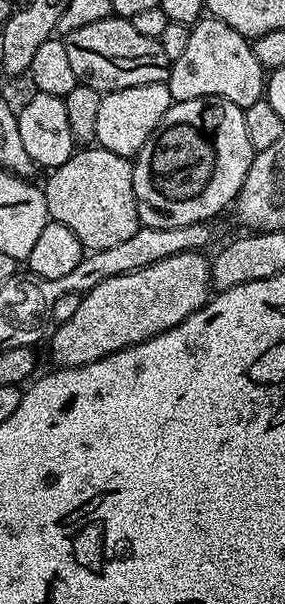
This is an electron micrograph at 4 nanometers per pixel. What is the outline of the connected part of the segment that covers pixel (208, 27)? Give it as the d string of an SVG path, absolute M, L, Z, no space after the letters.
M204 18L190 25L189 42L181 58L171 61L171 77L165 87L172 101L196 100L216 96L245 109L264 99L265 69L253 54L251 40L237 34L233 26L214 18Z

